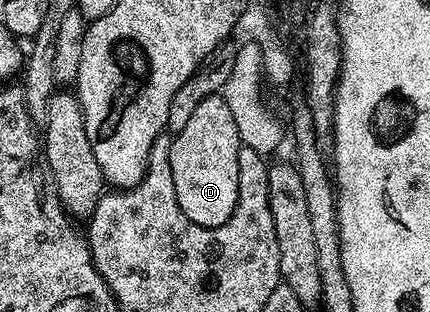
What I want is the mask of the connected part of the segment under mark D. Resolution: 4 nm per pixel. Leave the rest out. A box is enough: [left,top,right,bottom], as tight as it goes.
[169,94,242,228]

